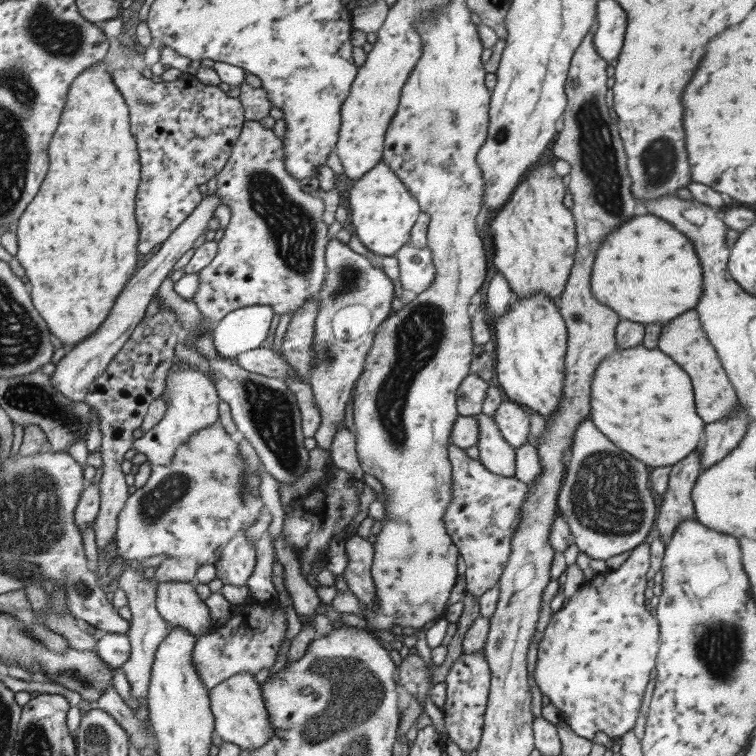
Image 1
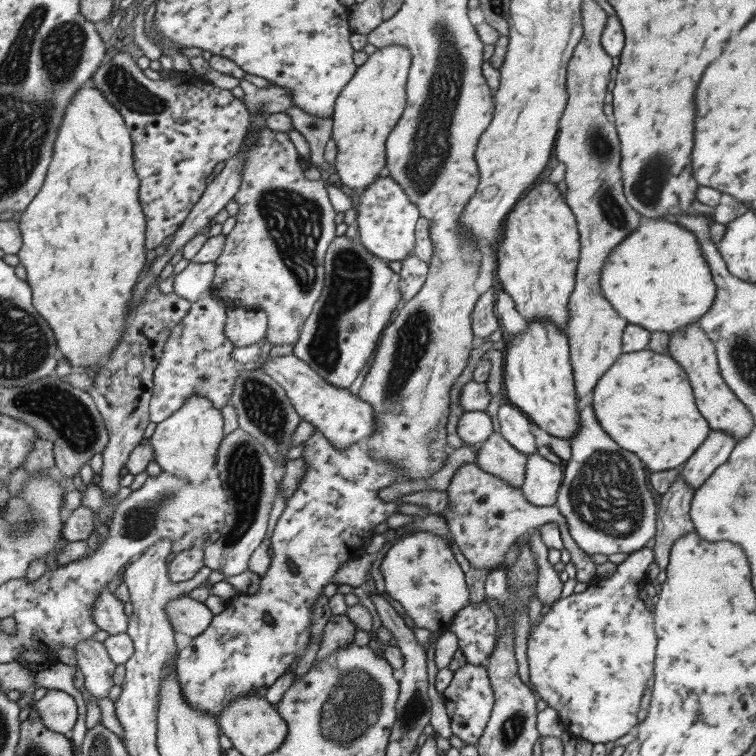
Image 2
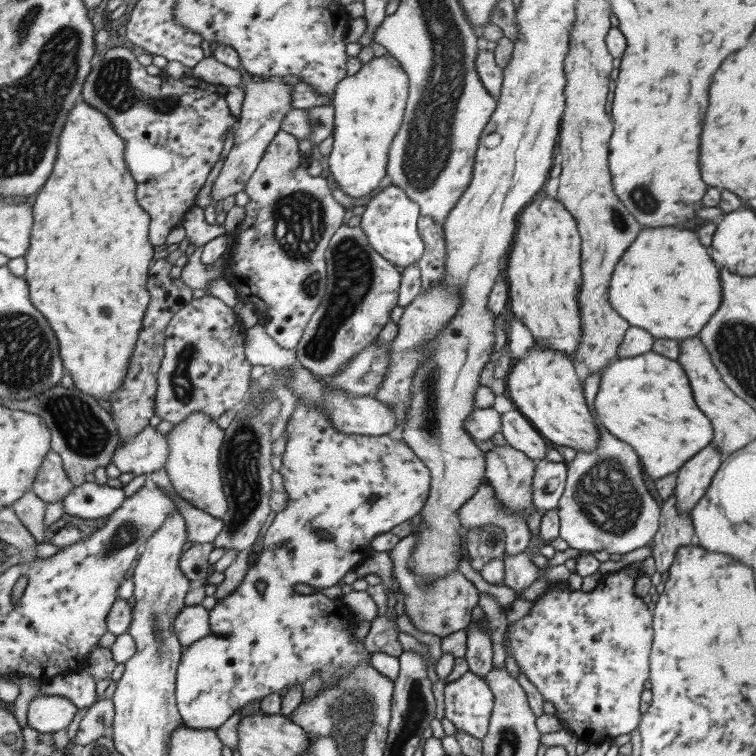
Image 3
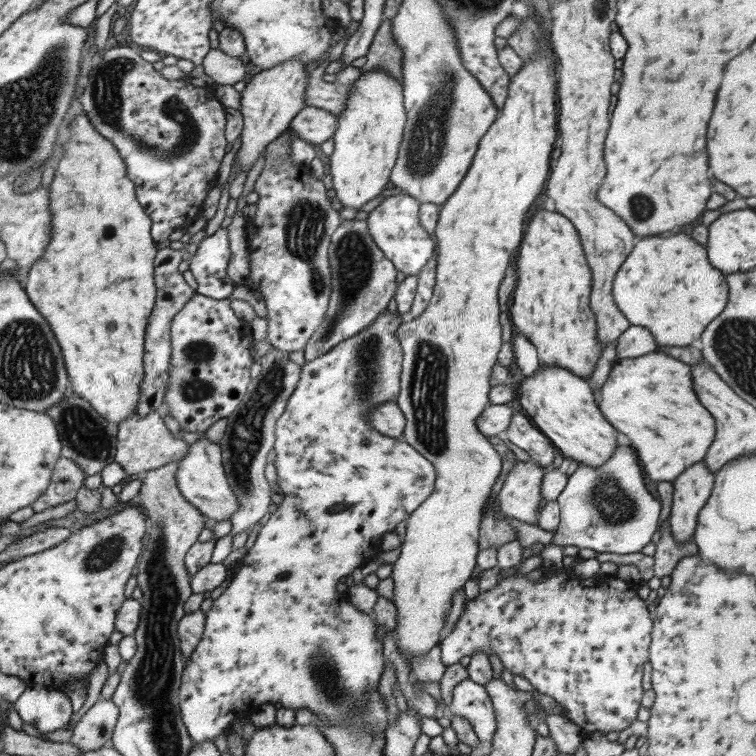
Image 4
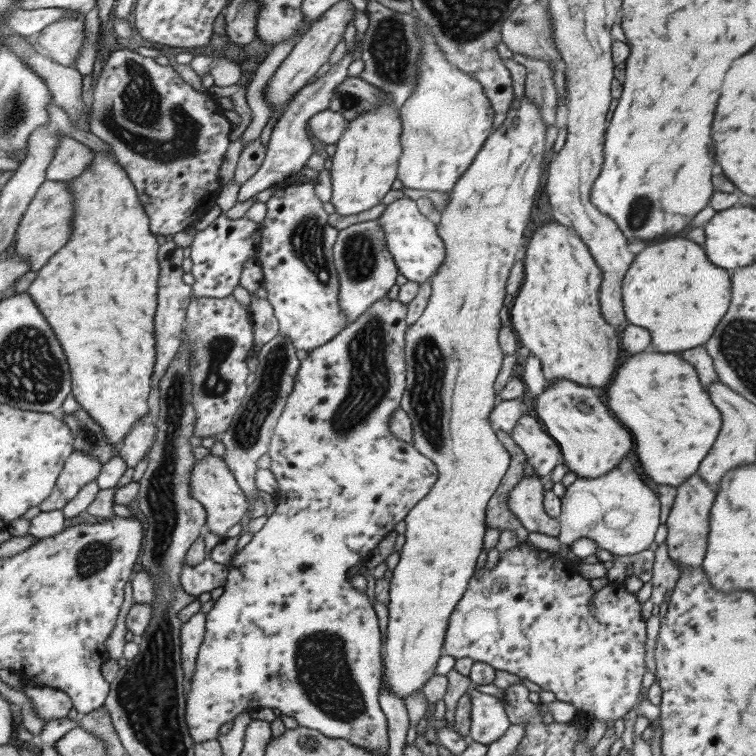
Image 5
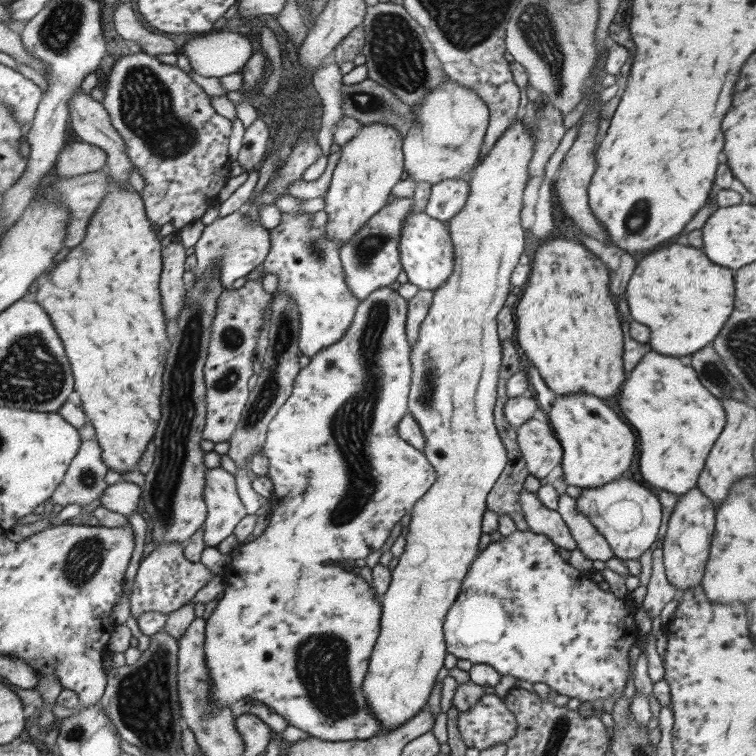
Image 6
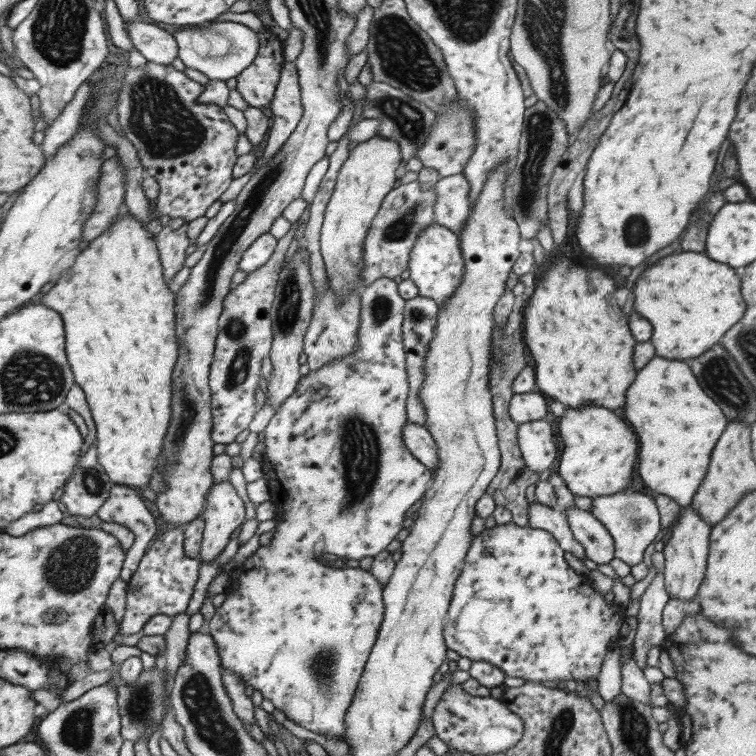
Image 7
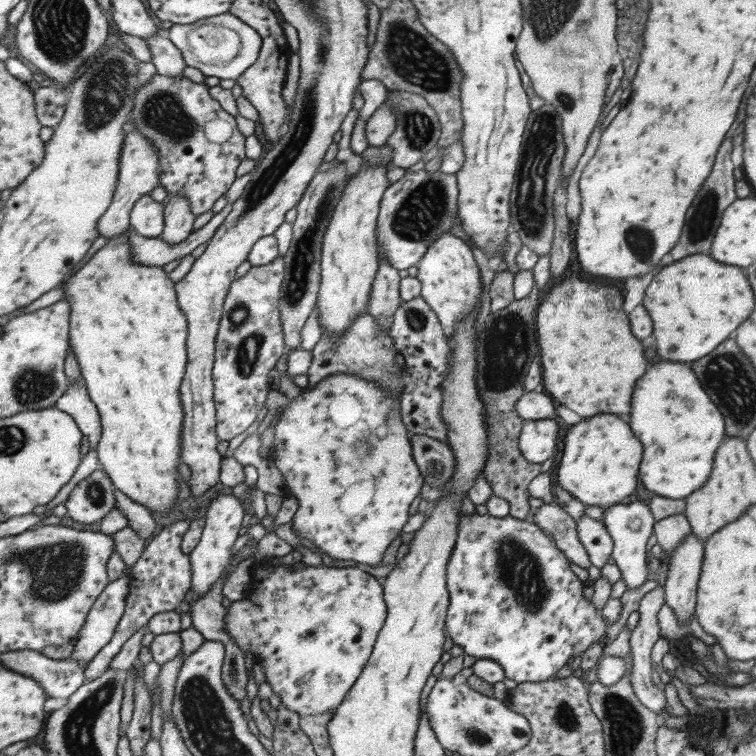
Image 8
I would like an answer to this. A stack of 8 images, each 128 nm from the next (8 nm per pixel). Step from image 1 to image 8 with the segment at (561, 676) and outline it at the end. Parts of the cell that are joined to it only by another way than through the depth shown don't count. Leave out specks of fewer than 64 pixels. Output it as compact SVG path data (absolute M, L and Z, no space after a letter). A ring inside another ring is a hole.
M463 513L459 514L458 538L454 550L447 564L447 589L449 590L449 606L445 623L445 635L450 637L450 641L456 646L464 649L466 655L475 659L489 659L498 663L504 670L506 678L518 684L546 682L555 678L559 671L575 658L582 657L586 650L594 643L600 642L604 637L604 625L606 620L601 611L592 606L591 600L587 600L582 595L582 581L574 575L570 569L570 562L565 558L565 554L557 547L555 540L545 530L537 524L529 523L513 516L498 518L489 513L487 515L476 515L468 517Z

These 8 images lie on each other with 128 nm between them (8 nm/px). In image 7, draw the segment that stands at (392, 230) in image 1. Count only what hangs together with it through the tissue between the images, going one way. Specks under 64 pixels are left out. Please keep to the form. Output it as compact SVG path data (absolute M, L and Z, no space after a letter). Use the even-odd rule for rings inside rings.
M434 222L418 235L409 257L407 269L410 271L410 280L419 288L419 295L435 300L439 308L445 305L461 284L462 274L466 268L458 234Z

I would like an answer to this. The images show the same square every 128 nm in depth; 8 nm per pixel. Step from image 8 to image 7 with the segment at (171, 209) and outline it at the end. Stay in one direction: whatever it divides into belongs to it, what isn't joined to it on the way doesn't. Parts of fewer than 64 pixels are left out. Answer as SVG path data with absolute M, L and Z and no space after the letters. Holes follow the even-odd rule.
M124 210L121 216L117 218L117 221L114 221L113 225L109 226L108 230L91 240L88 246L80 251L74 266L70 266L69 270L62 272L62 276L58 278L58 281L50 288L50 291L37 297L37 302L49 306L62 317L65 332L65 353L67 354L75 383L84 391L96 426L97 461L104 467L106 474L114 484L126 485L135 488L138 492L140 487L149 487L149 478L154 474L154 470L158 466L162 443L171 421L171 384L173 370L178 358L178 343L175 331L176 315L174 314L176 291L172 281L176 273L185 266L186 248L191 245L191 241L186 235L187 230L188 222L185 222L183 218L171 218L168 225L153 238L146 227L132 213Z

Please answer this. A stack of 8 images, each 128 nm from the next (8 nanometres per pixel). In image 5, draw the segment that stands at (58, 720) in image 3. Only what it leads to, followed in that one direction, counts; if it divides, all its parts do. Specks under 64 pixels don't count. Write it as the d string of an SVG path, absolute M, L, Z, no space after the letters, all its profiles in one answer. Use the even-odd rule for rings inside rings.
M34 685L24 687L23 691L32 701L34 710L42 721L64 718L72 710L73 702L70 696L58 689L46 685Z

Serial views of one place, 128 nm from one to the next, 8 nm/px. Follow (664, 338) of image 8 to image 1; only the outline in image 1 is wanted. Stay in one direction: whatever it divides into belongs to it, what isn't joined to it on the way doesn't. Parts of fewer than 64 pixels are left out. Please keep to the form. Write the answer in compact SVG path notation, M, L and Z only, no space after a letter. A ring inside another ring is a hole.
M641 210L640 214L610 232L598 248L591 291L621 319L662 326L696 308L703 293L702 267L694 245L685 234L650 212Z

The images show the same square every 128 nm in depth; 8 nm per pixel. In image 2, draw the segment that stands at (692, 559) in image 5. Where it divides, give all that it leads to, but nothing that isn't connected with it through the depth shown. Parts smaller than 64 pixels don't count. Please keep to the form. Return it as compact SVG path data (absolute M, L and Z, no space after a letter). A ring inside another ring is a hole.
M711 430L706 442L682 465L681 476L696 490L731 455L737 440L733 434Z

